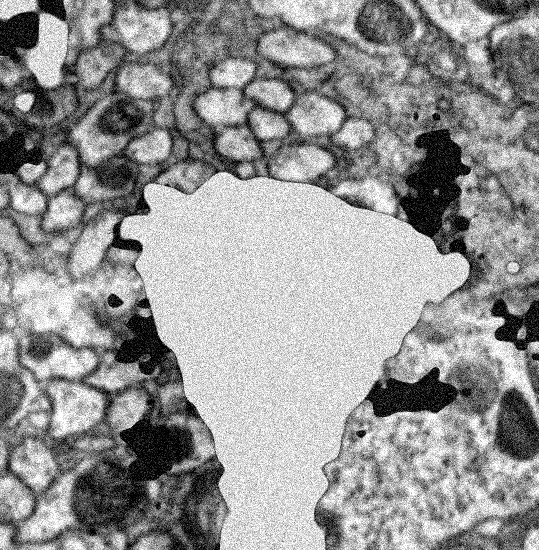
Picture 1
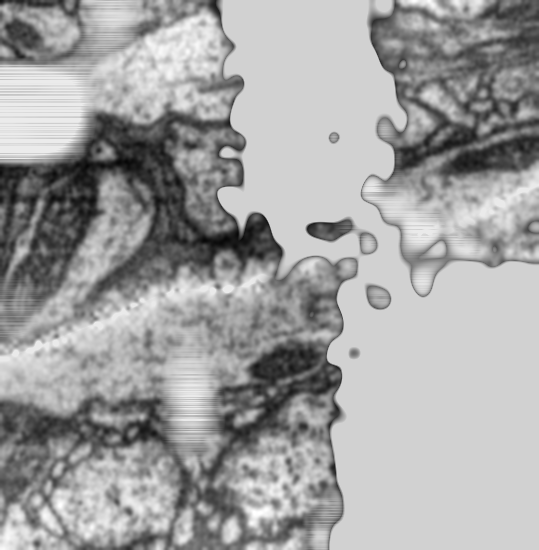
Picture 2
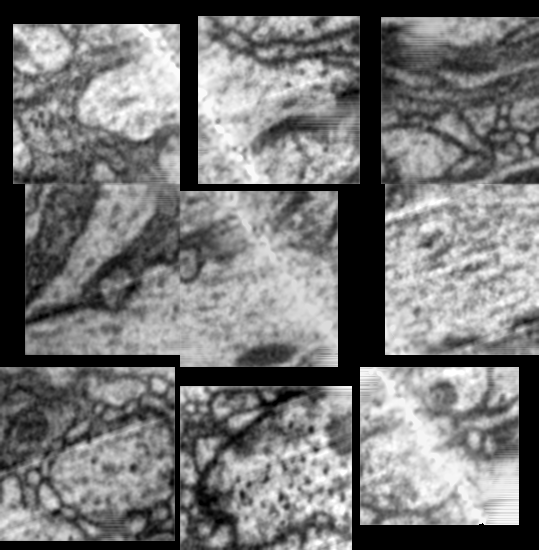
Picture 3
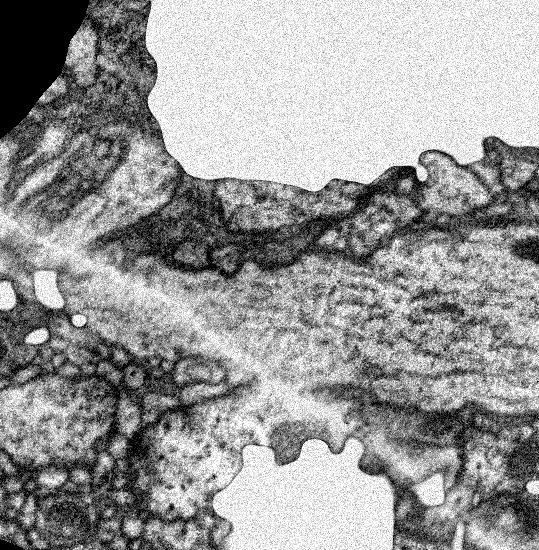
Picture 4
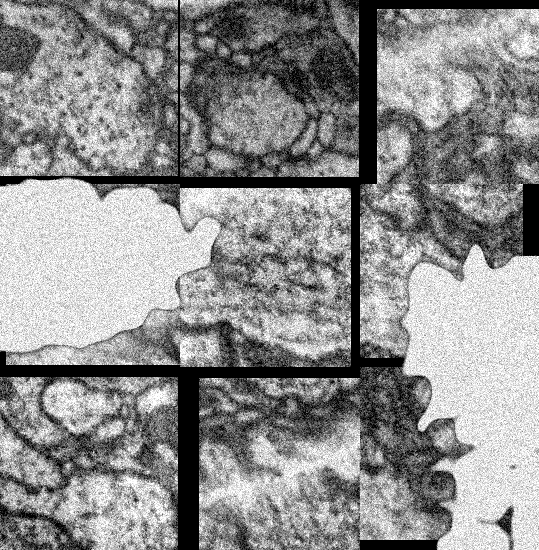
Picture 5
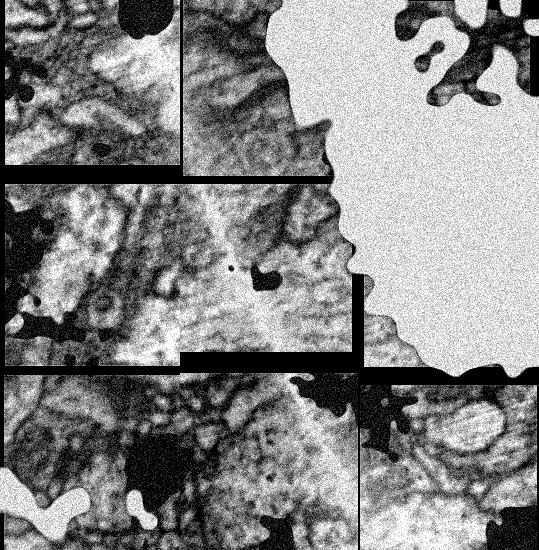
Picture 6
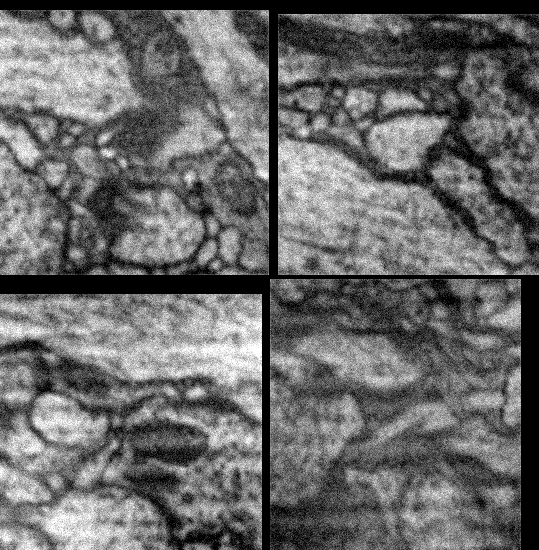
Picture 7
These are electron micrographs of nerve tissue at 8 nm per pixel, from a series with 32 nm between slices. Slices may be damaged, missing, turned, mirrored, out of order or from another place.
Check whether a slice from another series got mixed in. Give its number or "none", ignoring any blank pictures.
1

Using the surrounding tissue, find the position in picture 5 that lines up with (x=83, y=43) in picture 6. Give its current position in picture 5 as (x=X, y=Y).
(x=482, y=72)

